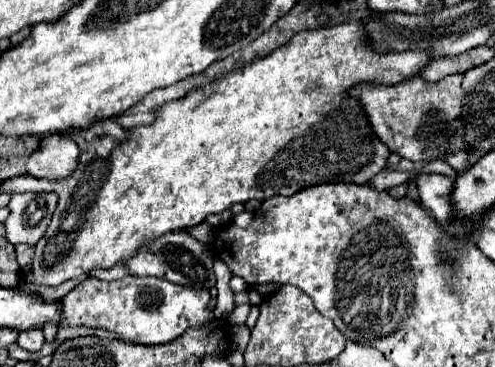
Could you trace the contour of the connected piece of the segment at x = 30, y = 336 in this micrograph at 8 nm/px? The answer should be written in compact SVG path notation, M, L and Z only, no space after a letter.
M41 329L21 331L19 333L19 339L17 339L17 345L23 347L23 349L27 349L27 351L39 351L43 343L45 343L45 337L43 337Z

